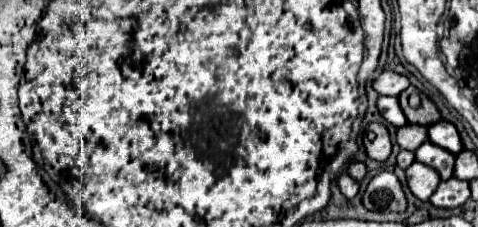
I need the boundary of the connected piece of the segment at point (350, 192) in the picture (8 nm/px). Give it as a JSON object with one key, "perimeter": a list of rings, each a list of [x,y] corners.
{"perimeter":[[[342,172],[338,176],[338,188],[346,198],[354,198],[358,194],[358,190],[360,190],[360,184],[354,178],[350,178],[346,172]]]}

